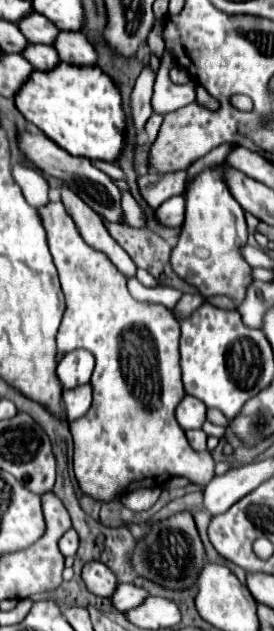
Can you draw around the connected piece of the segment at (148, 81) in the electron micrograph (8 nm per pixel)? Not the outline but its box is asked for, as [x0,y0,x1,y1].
[130,67,154,135]

